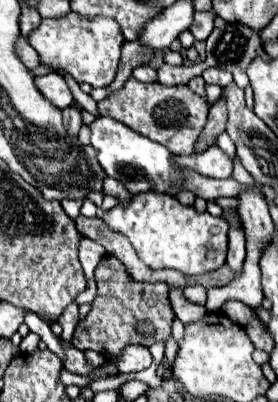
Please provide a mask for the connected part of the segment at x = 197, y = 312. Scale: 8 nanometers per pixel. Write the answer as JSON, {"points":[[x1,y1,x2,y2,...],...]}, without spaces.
{"points":[[170,288,170,302,172,308,176,312,176,316,186,324,186,322,194,322,200,320,206,314,206,308,202,304,192,304,182,296,180,288]]}

